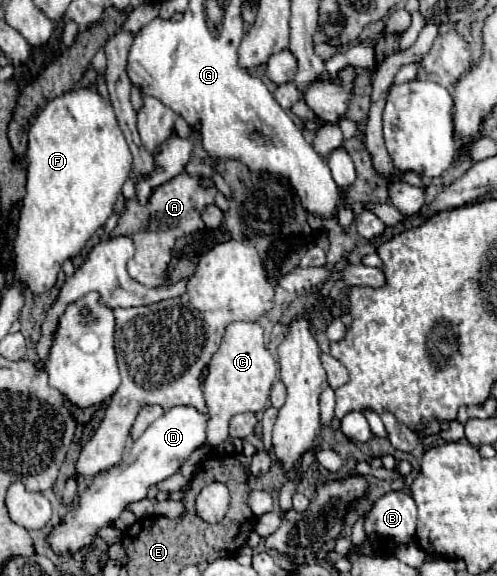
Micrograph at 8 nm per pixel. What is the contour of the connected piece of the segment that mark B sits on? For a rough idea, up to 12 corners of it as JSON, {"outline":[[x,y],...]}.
{"outline":[[409,494],[381,496],[365,518],[369,540],[415,540]]}

